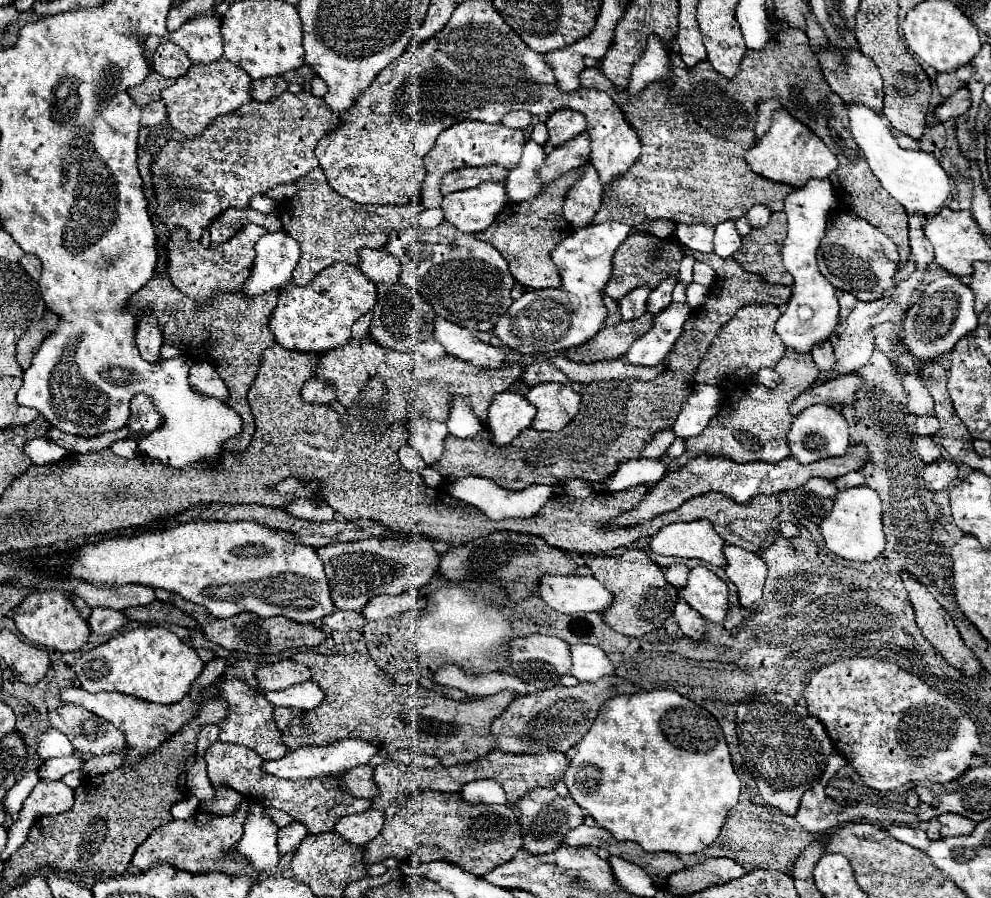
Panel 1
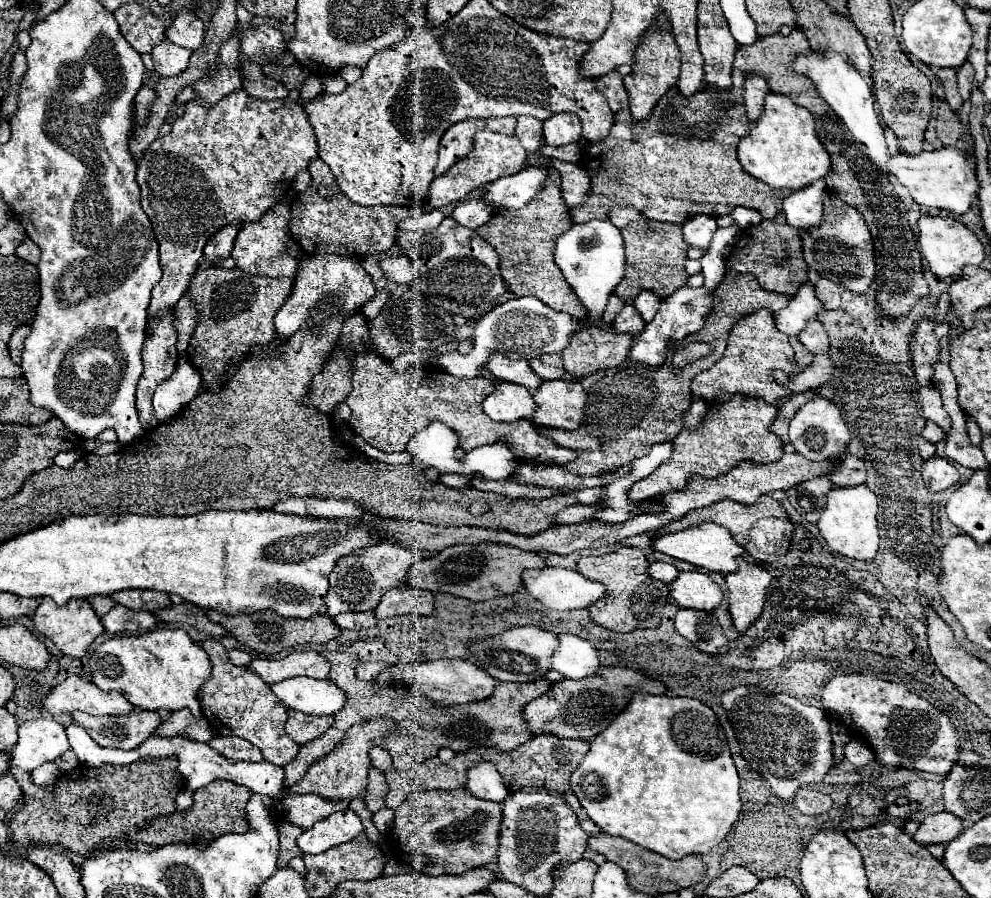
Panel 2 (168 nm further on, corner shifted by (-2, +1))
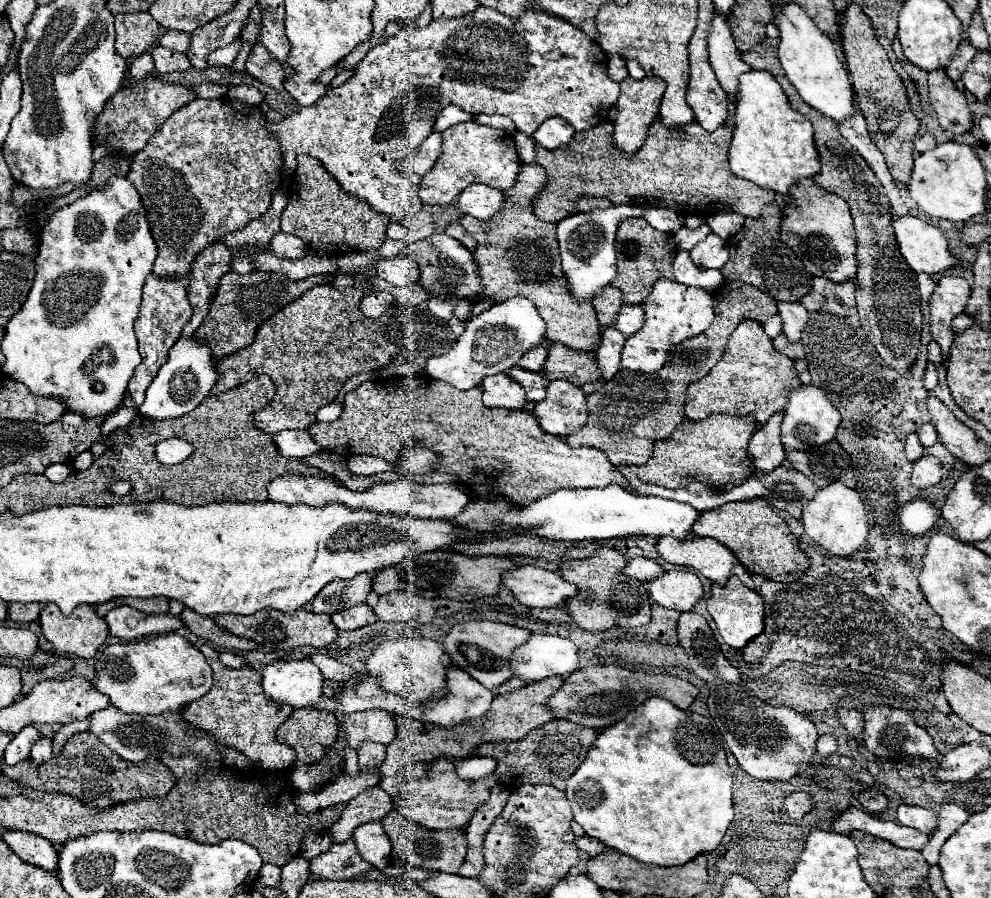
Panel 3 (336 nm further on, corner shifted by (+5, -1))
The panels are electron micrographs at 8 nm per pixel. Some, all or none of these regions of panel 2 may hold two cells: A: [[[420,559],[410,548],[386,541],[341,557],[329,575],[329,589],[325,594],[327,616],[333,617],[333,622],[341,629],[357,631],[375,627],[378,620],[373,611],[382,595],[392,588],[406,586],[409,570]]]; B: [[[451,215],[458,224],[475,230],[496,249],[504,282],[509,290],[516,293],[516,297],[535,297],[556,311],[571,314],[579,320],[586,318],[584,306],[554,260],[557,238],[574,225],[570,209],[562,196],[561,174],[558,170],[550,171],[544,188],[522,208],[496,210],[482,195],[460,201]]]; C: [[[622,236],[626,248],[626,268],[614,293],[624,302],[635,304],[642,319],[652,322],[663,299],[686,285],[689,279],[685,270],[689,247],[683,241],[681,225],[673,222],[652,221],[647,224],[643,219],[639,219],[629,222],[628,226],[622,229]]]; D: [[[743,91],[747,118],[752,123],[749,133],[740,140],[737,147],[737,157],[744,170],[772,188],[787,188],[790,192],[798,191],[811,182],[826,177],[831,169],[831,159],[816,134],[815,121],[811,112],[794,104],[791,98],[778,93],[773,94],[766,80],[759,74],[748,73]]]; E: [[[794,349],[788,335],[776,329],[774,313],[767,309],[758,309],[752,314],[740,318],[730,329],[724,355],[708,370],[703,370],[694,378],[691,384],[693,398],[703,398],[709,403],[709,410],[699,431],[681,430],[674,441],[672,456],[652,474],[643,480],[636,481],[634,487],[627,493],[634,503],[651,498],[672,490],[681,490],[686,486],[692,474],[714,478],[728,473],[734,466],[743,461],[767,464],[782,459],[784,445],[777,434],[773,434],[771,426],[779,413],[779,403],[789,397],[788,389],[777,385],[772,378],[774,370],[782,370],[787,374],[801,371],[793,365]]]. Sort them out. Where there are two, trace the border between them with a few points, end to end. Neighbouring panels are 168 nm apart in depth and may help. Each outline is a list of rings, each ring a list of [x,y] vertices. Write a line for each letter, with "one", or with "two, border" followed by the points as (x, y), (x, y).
A: two, border (372, 611), (344, 611), (333, 617)
B: two, border (496, 210), (486, 221), (475, 231)
C: two, border (662, 299), (651, 289), (646, 289), (633, 302)
D: two, border (771, 91), (765, 96), (762, 113), (752, 124)
E: two, border (709, 404), (726, 401), (736, 393), (760, 397), (769, 403), (777, 404)

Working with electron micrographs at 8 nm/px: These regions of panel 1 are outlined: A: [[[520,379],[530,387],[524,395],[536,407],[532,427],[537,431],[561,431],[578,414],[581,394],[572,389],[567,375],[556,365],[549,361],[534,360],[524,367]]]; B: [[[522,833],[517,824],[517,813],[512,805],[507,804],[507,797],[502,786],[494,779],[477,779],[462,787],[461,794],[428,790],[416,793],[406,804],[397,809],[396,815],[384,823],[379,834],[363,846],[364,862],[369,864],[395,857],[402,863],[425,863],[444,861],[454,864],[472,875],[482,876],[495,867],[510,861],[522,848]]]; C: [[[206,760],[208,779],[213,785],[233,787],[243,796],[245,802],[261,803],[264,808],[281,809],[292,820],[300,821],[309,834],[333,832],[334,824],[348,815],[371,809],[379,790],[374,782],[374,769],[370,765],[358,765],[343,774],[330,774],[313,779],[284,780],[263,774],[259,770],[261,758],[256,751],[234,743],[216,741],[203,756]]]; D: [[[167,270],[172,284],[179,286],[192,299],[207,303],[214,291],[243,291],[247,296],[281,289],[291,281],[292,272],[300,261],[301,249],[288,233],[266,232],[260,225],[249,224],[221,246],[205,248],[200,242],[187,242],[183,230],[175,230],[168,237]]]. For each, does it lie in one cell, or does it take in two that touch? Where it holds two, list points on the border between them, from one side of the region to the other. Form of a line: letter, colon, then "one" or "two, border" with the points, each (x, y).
A: two, border (569, 383), (547, 381), (540, 382), (530, 388)
B: two, border (461, 793), (471, 803), (506, 804)
C: two, border (342, 775), (340, 777), (340, 784), (347, 792), (354, 796), (371, 800)
D: two, border (267, 232), (253, 247), (255, 257), (249, 276), (243, 282), (240, 287), (241, 289)

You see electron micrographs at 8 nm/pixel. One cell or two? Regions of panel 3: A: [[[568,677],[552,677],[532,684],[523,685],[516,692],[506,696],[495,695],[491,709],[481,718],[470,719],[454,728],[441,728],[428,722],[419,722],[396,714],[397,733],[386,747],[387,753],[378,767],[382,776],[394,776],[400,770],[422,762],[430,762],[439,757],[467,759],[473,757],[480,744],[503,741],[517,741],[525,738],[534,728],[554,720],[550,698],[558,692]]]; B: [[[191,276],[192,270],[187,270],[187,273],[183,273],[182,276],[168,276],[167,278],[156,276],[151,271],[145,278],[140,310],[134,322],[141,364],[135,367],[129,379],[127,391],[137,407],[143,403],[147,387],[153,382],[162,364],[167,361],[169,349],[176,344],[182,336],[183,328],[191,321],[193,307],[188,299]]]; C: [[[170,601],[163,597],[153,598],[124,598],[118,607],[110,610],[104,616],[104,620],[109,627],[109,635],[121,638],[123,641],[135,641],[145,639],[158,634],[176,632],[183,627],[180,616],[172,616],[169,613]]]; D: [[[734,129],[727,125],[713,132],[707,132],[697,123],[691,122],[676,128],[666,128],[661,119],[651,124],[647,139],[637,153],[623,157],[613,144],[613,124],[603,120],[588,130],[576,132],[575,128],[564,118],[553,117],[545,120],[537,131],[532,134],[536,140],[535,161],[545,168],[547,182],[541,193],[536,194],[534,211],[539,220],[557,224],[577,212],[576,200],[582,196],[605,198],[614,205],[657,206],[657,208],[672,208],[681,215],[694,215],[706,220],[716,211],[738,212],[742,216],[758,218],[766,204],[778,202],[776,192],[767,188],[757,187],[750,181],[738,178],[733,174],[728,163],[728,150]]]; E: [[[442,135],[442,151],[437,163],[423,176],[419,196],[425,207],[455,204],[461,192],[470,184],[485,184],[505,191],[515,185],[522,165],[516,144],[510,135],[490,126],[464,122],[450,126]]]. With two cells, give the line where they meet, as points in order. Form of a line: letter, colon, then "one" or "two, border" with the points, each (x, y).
A: one
B: one
C: two, border (119, 603), (130, 605), (146, 613), (168, 613)
D: two, border (576, 133), (567, 143), (551, 149), (536, 142)
E: one

